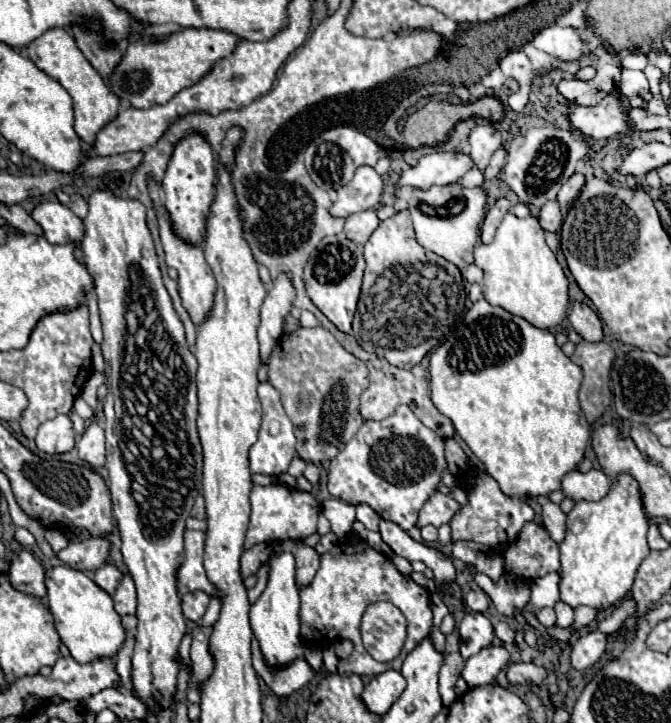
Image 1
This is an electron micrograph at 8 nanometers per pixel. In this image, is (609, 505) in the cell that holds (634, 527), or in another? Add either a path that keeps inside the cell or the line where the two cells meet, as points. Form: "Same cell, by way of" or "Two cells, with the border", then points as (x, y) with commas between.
Same cell, by way of (619, 515)

